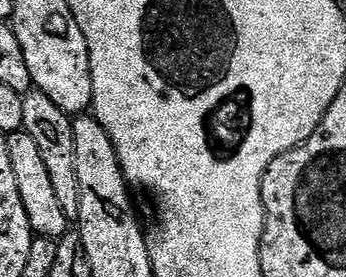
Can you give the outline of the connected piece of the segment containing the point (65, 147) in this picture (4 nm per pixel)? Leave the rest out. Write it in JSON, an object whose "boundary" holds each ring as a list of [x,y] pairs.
{"boundary":[[[40,92],[25,94],[23,100],[23,130],[35,140],[39,153],[43,156],[43,164],[47,164],[47,172],[51,176],[51,184],[55,187],[55,197],[63,204],[63,212],[70,220],[79,219],[79,176],[77,175],[77,157],[75,156],[75,136],[73,135],[73,118],[66,114],[51,96]]]}

